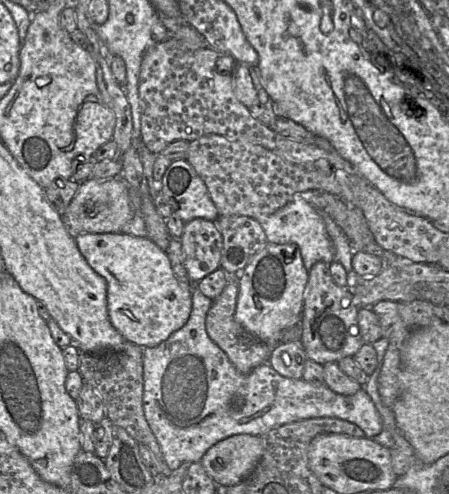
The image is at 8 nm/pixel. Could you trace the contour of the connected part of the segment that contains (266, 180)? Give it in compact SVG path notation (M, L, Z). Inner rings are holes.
M211 134L189 142L186 161L204 181L219 216L246 216L263 220L289 203L295 194L311 191L325 191L341 198L341 188L334 179L289 163L260 145L229 140L221 135Z

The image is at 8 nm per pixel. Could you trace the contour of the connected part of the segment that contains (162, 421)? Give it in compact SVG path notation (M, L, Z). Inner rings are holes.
M192 286L192 309L187 323L156 347L143 348L143 410L148 425L156 437L162 455L171 470L183 463L200 462L205 452L217 442L237 434L262 436L279 426L318 417L334 417L356 424L367 438L383 430L381 415L363 386L355 394L337 394L327 385L315 386L303 378L280 375L264 363L247 374L240 373L206 332L206 316L212 300ZM238 400L238 407L234 402Z

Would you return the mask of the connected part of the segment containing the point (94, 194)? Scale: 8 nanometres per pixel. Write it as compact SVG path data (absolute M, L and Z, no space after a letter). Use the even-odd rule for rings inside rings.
M119 176L109 179L88 178L81 182L61 217L70 232L80 234L121 232L123 226L131 220L132 216L129 187L127 182Z

